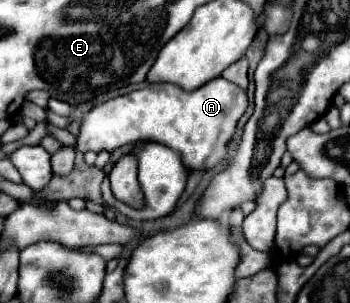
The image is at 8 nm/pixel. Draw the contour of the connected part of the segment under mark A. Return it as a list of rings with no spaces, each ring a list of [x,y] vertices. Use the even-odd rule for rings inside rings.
[[[216,77],[196,91],[184,91],[170,83],[152,83],[144,89],[108,99],[94,109],[90,109],[80,123],[80,133],[76,137],[76,149],[86,151],[108,151],[110,155],[126,145],[142,139],[152,139],[156,143],[168,145],[178,151],[182,163],[188,171],[212,169],[226,159],[228,143],[236,131],[238,119],[248,107],[246,91],[232,85],[224,77]],[[84,143],[104,143],[104,145],[84,145]]]

